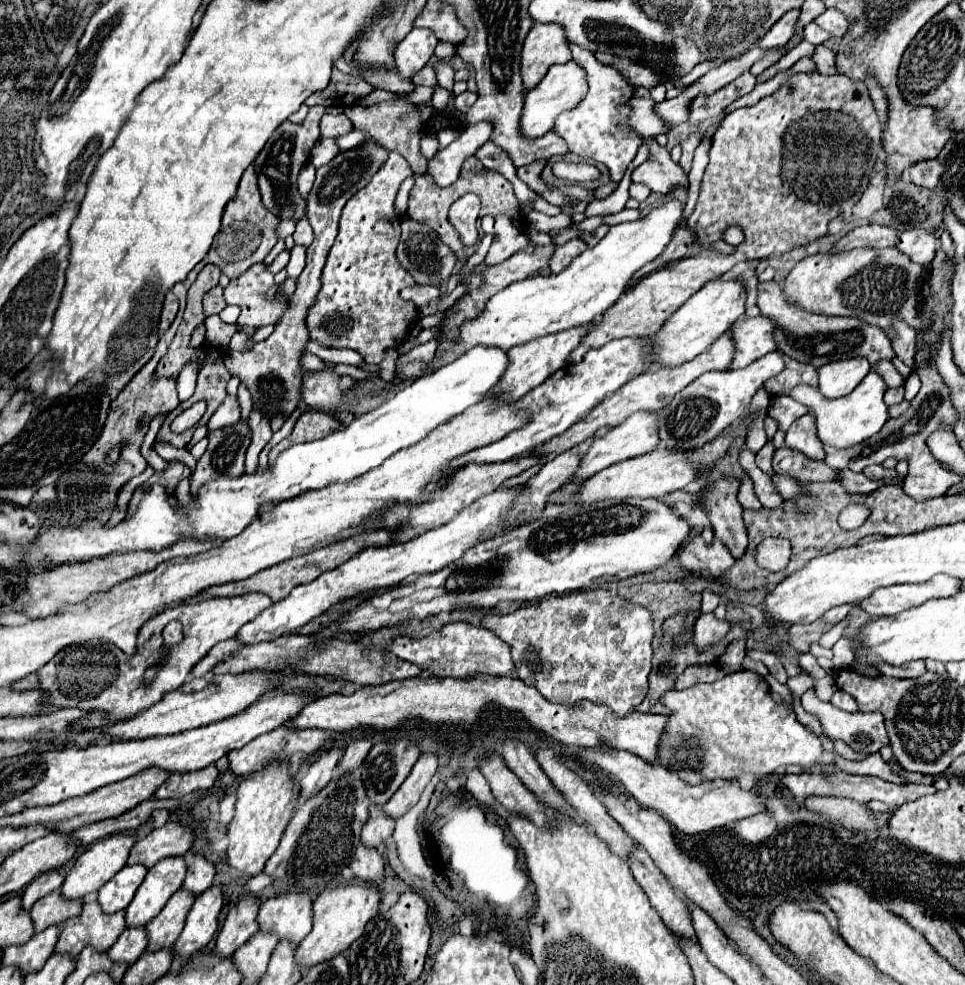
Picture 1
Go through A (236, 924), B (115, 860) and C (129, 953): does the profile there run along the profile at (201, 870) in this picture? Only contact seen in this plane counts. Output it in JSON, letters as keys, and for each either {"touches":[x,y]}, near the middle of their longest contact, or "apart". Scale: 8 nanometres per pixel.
{"A":"apart","B":"apart","C":"apart"}

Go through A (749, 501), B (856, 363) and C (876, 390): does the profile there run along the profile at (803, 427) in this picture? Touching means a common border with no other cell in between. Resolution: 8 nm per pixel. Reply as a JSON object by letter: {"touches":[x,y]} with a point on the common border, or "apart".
{"A":"apart","B":"apart","C":{"touches":[816,427]}}

